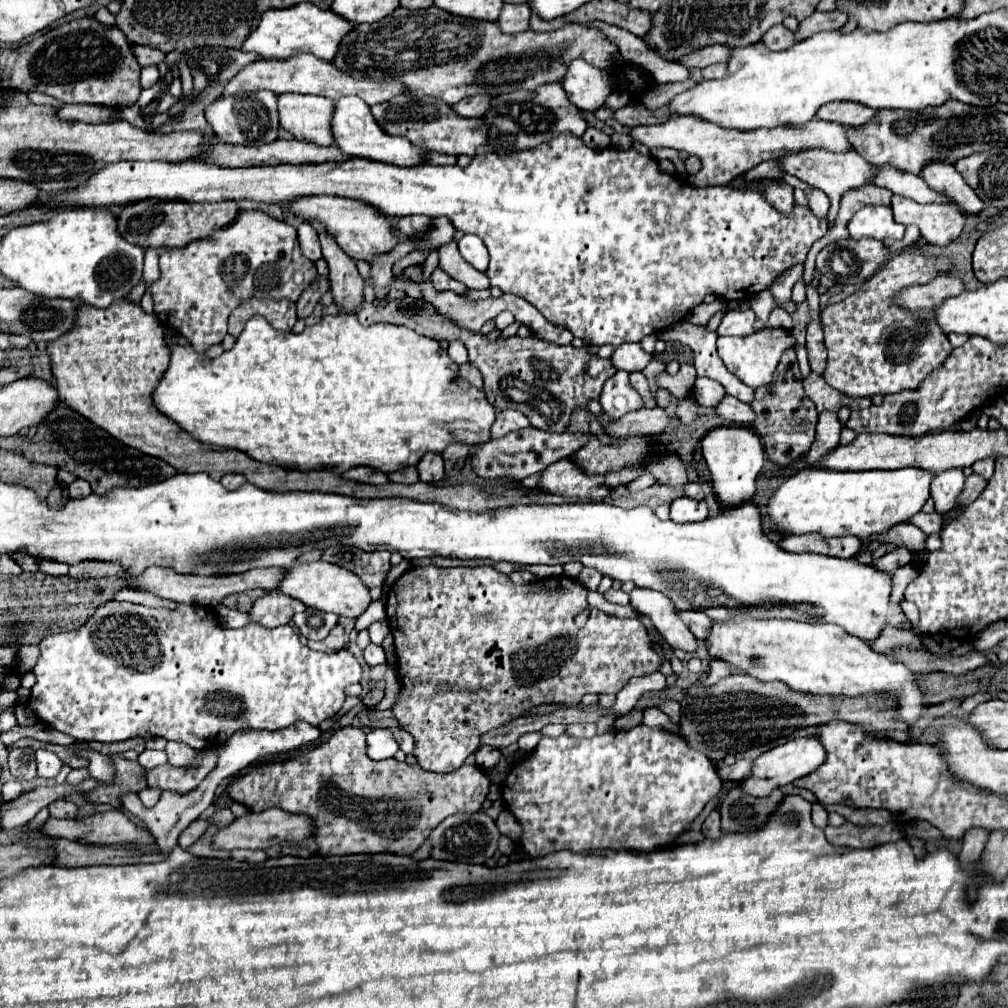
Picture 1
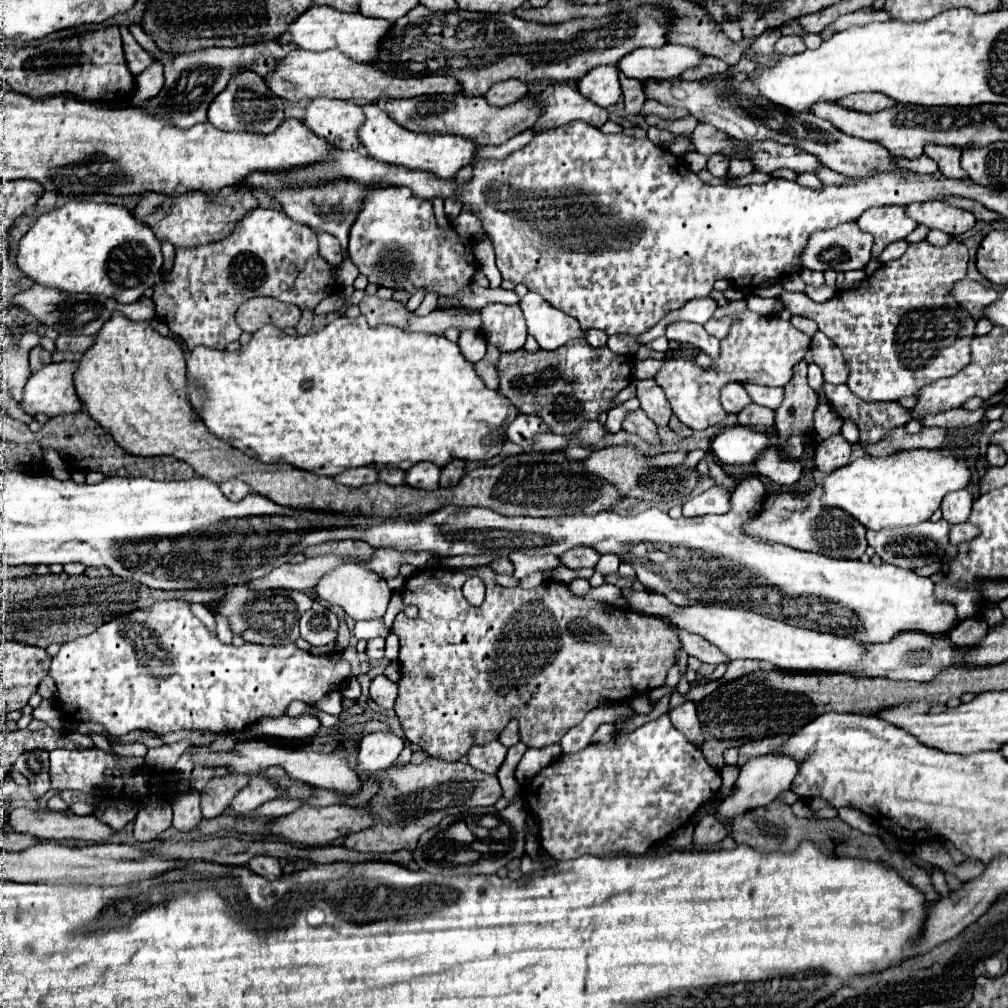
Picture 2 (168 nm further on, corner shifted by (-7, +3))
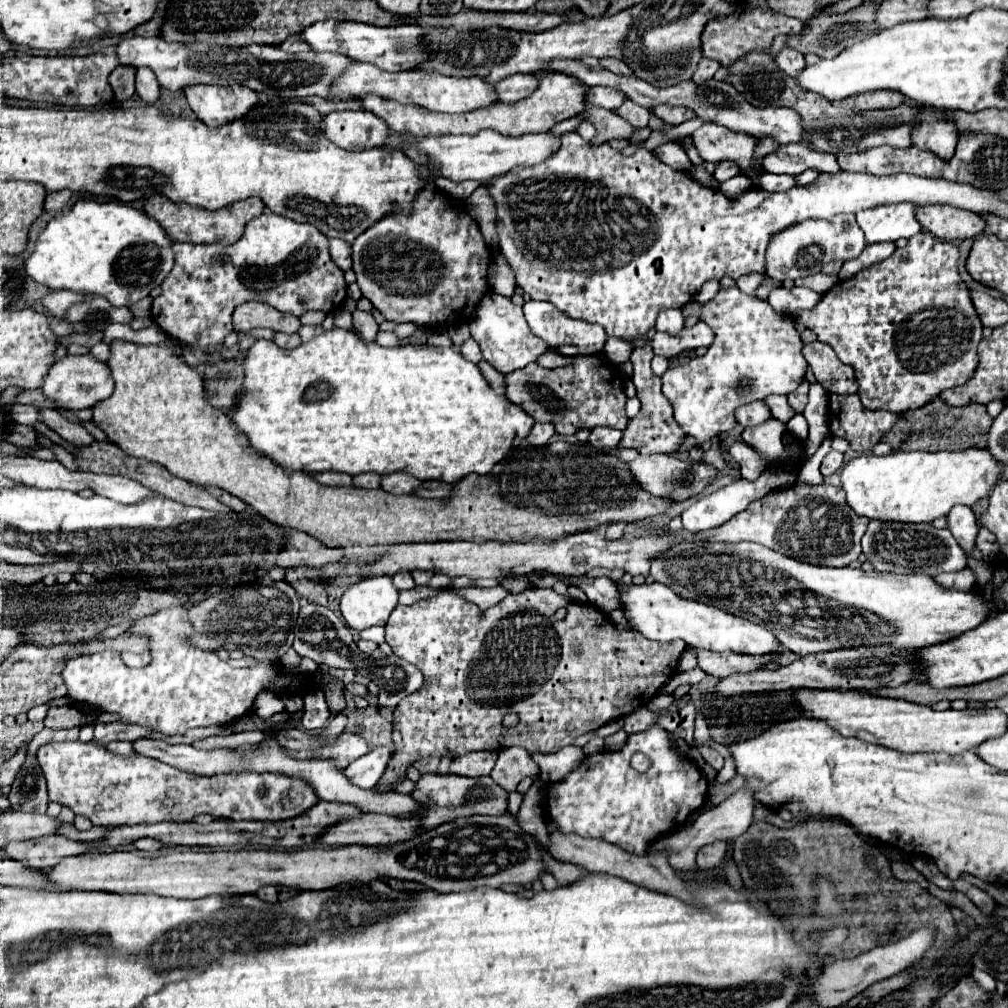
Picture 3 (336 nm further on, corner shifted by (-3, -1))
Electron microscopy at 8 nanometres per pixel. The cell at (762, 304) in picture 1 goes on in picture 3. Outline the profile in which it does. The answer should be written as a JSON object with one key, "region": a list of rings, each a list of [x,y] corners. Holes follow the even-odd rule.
{"region":[[[916,233],[904,249],[896,249],[886,261],[860,271],[856,277],[838,281],[822,295],[822,301],[810,311],[794,313],[794,319],[828,343],[842,363],[856,371],[858,397],[866,409],[884,409],[902,413],[918,409],[936,397],[942,389],[964,385],[976,365],[976,347],[982,339],[982,323],[972,307],[968,287],[958,275],[960,251],[954,243],[936,239],[928,233]]]}

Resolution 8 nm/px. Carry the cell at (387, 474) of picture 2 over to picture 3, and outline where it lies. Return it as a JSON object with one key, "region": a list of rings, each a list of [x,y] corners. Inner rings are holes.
{"region":[[[362,473],[354,477],[356,487],[366,487],[366,489],[378,489],[380,487],[380,475],[378,473]]]}

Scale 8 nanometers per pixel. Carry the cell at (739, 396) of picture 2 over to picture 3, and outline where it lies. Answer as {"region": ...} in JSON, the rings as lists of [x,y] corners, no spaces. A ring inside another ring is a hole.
{"region":[[[752,401],[752,403],[740,405],[734,415],[736,415],[736,421],[742,427],[746,427],[746,425],[758,425],[758,423],[770,419],[770,411],[768,411],[768,407],[762,401]]]}

